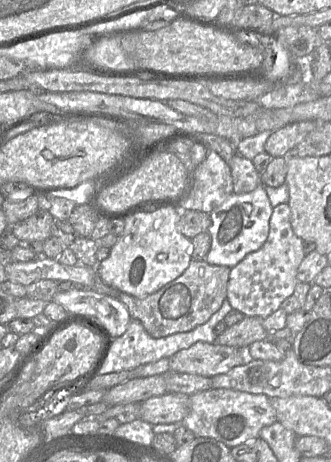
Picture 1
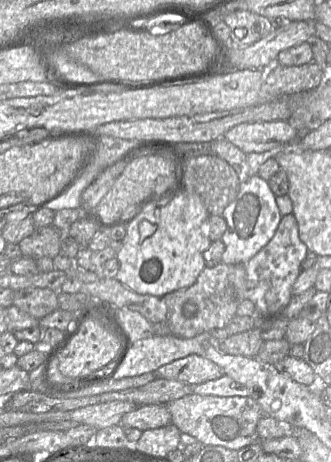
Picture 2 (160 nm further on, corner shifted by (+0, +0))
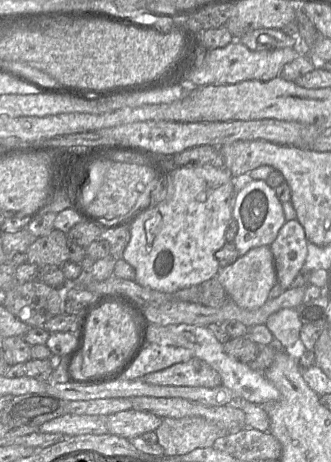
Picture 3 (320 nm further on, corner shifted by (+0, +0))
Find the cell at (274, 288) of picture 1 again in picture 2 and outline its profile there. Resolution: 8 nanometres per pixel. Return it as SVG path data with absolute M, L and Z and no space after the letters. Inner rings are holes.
M290 213L281 217L272 239L244 264L245 299L254 304L258 319L278 315L288 305L292 297L292 285L300 273L300 264L307 250L307 246L299 238L296 218Z

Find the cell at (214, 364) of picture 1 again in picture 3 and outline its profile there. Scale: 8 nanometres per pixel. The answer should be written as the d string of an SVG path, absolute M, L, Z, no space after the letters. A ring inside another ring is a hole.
M196 357L188 362L174 364L164 370L147 374L141 379L158 386L215 388L222 385L218 372Z

